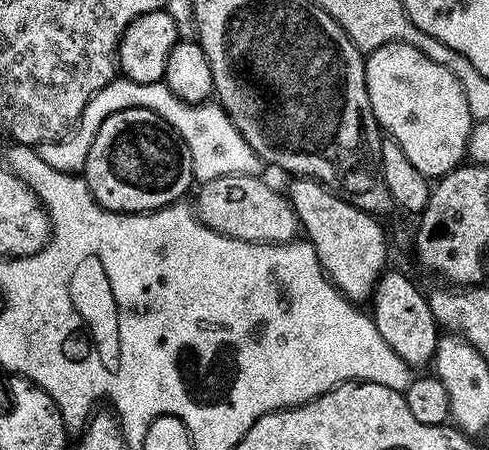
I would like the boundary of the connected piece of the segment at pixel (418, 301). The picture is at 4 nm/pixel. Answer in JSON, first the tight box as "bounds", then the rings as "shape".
{"bounds":[374,271,442,365],"shape":[[[385,271],[376,283],[374,319],[378,334],[382,334],[390,350],[394,350],[408,365],[431,365],[436,354],[436,343],[442,335],[441,329],[436,329],[436,316],[432,313],[427,298],[420,293],[419,286],[406,273],[392,271]]]}

